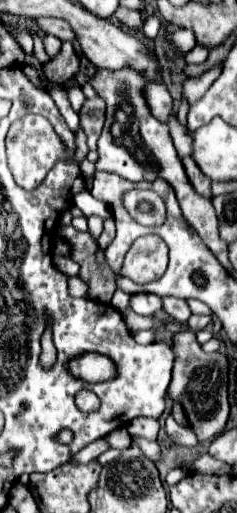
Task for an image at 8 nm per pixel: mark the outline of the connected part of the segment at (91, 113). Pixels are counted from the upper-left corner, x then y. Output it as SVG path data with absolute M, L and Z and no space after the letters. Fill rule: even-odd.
M102 98L86 100L80 110L80 126L84 126L90 150L96 150L96 142L102 134L104 120L106 120L106 102Z

